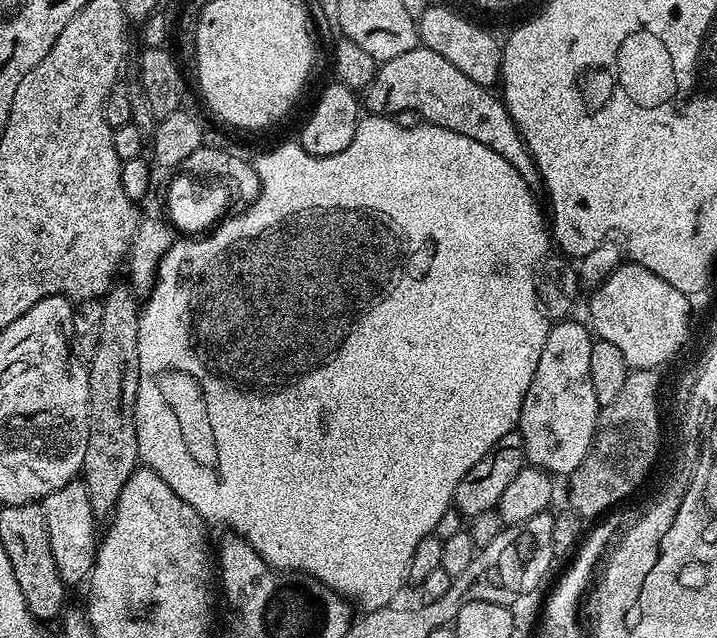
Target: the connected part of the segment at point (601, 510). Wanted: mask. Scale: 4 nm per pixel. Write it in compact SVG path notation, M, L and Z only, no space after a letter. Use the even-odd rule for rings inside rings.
M655 368L629 371L622 391L614 397L614 402L601 407L600 417L596 419L596 436L590 450L567 481L567 507L581 518L603 517L647 478L660 452L660 438L662 442L660 374Z

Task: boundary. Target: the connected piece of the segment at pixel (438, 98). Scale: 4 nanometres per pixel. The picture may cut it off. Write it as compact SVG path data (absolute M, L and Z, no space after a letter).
M417 46L414 50L406 50L406 54L398 54L398 58L383 61L377 67L376 77L363 93L362 104L373 116L414 110L421 121L454 130L454 134L466 134L466 138L474 138L474 142L482 142L482 146L502 154L506 162L518 171L526 186L534 194L539 193L543 184L537 164L510 118L503 99L494 93L493 89L478 86L474 78L466 78L466 74L462 74L462 70L456 69L451 62L446 62L442 54L434 54L434 50Z

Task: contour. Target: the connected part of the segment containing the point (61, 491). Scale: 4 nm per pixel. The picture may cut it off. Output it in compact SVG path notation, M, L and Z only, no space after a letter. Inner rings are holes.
M77 478L45 496L42 507L46 514L46 531L50 534L50 550L54 554L54 566L58 566L58 574L65 586L83 585L92 574L96 561L96 527L98 521L90 506L90 494L86 490L83 479Z

